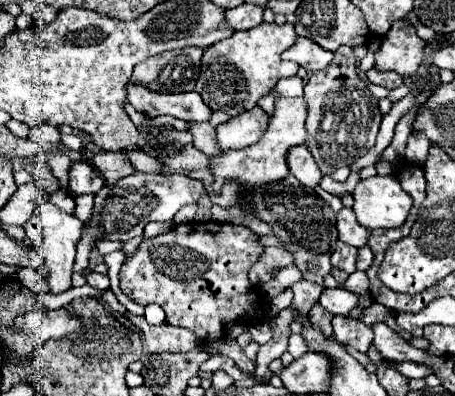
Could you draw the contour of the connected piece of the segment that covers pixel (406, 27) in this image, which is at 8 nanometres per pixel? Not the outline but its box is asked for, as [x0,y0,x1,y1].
[373,19,427,77]

